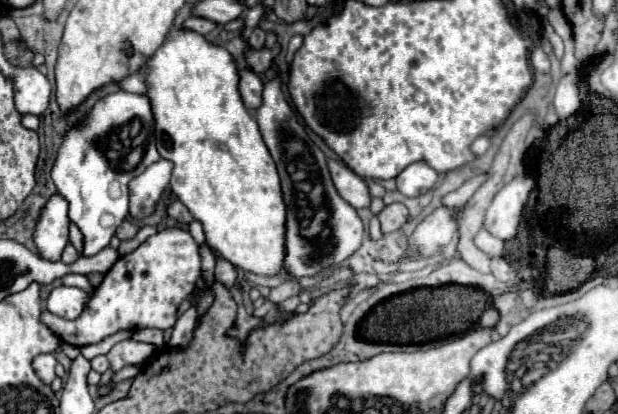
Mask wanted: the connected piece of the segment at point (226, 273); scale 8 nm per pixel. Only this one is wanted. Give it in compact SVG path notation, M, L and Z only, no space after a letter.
M228 260L216 262L216 280L222 282L226 288L232 288L236 284L236 268Z

